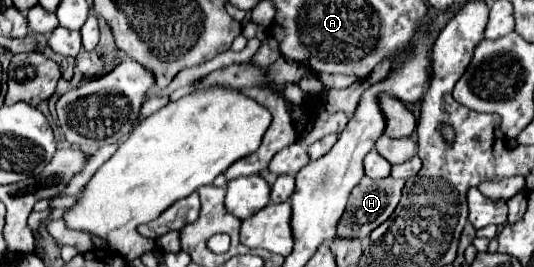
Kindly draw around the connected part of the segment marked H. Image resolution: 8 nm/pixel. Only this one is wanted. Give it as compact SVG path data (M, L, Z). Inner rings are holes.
M364 177L356 185L356 189L352 189L352 193L350 193L348 205L346 205L342 217L336 225L336 237L340 237L340 239L364 239L364 237L368 237L378 225L382 225L392 215L392 211L396 209L398 201L400 201L402 187L404 187L402 179L386 177L386 179L374 181L370 177Z

